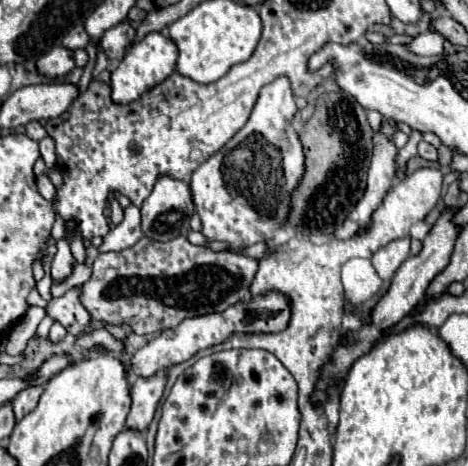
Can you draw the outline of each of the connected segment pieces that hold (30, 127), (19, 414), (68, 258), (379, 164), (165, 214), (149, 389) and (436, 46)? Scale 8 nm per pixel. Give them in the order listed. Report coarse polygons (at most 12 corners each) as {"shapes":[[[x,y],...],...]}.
{"shapes":[[[39,121],[25,125],[25,135],[33,141],[41,141],[47,137],[47,131]],[[27,385],[13,399],[17,421],[35,409],[43,385]],[[67,237],[57,241],[51,265],[53,279],[67,279],[75,259]],[[383,121],[367,171],[367,191],[349,215],[359,227],[395,179],[393,121]],[[161,175],[141,205],[143,233],[189,233],[191,187]],[[165,375],[135,377],[127,427],[149,427],[163,397]],[[433,31],[413,37],[407,47],[417,55],[443,51]]]}

